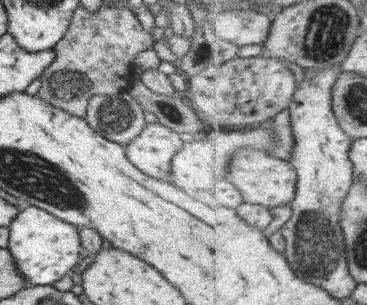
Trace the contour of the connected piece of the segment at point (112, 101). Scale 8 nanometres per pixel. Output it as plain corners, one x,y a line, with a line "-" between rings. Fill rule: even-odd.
121,91
107,96
92,96
88,100
86,115
83,119
98,135
123,147
131,139
134,139
136,135
139,135
141,128
145,126
146,122
143,119
143,112
125,91

